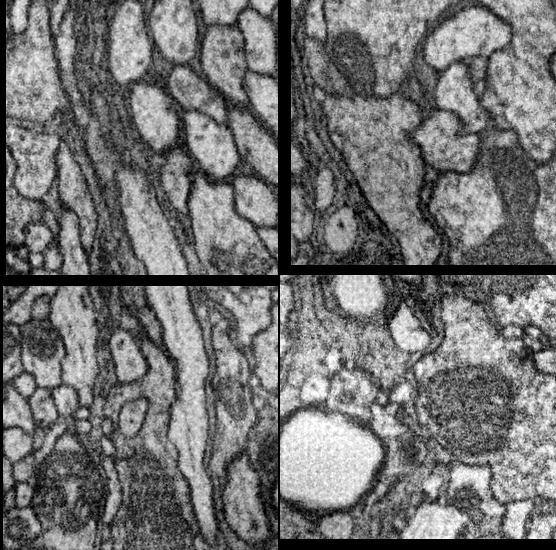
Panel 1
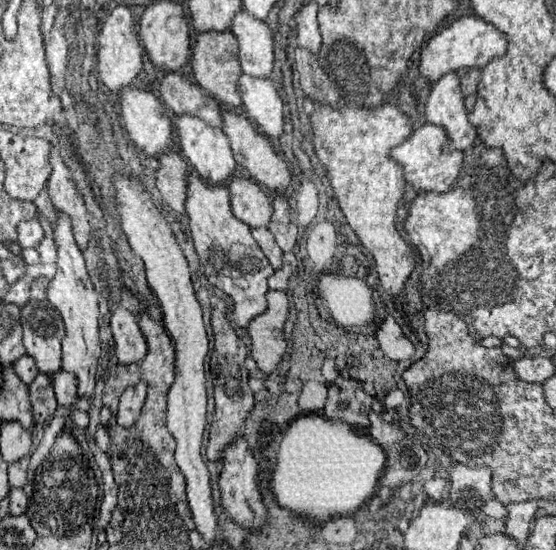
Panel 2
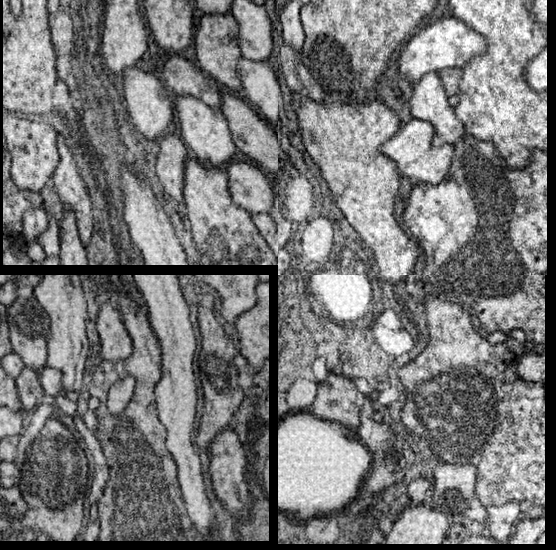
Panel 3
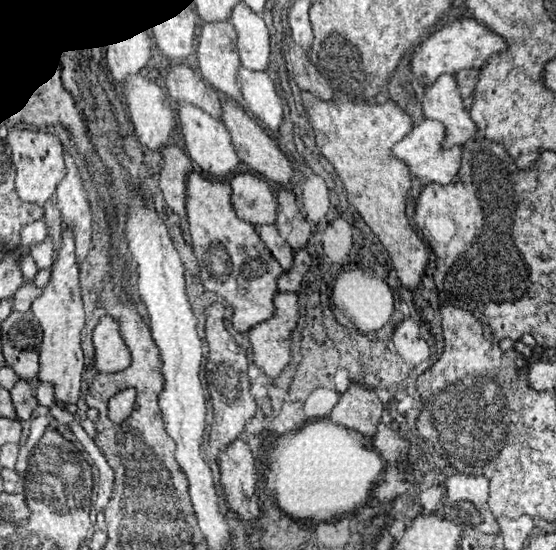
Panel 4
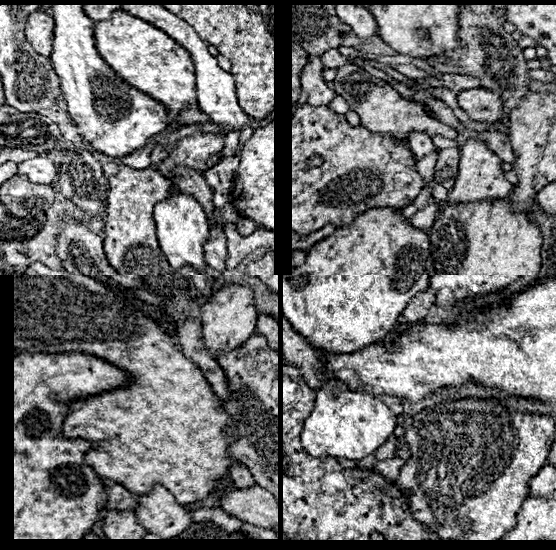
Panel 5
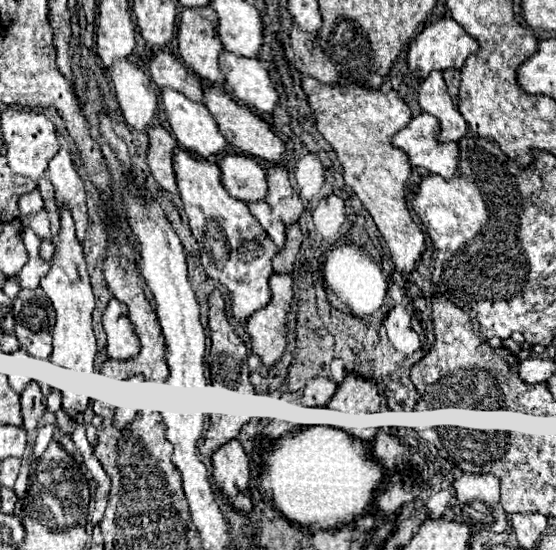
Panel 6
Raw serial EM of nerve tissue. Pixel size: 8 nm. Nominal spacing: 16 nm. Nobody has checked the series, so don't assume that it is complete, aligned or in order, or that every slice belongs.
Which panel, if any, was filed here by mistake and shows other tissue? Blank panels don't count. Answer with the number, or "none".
5

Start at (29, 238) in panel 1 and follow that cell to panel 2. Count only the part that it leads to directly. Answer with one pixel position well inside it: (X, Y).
(30, 232)

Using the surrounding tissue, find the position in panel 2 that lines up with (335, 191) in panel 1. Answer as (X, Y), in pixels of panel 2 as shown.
(318, 206)

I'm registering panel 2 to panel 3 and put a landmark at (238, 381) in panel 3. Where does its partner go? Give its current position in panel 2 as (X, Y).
(248, 384)

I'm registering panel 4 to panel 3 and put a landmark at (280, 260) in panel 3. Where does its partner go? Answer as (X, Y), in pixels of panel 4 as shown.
(301, 263)

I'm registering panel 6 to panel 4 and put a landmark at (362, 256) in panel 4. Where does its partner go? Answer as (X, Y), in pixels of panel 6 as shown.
(355, 234)

